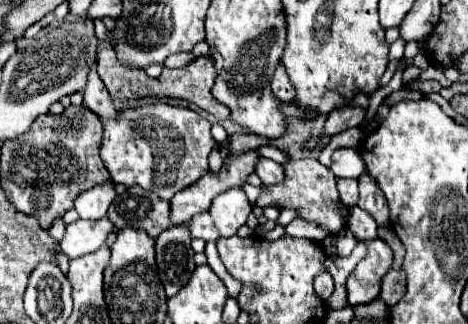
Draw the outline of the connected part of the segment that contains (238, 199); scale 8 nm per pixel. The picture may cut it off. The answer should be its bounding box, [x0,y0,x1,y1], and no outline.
[209,187,251,237]

